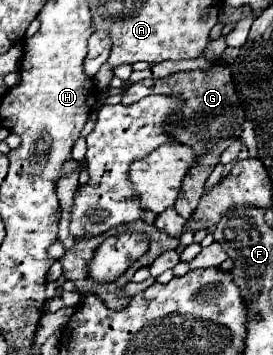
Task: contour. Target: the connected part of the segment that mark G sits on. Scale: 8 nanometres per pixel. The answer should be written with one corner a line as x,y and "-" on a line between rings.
216,63
216,67
208,73
202,71
182,71
182,73
174,73
168,75
164,79
142,79
134,85
130,85
130,89
126,91
122,103
136,103
138,99
142,99
144,95
150,93
162,93
162,95
178,95
182,99
186,99
184,107
180,111
176,111
174,115
170,115
168,119
168,133
184,145
190,145
196,155
200,155
200,165
194,167
184,183
182,183
182,191
180,191
180,199
176,201
176,211
178,215
182,215
184,219
190,219
194,209
198,207
202,189
204,189
204,181
208,179
210,171
220,163
220,155
222,151
240,137
240,123
244,121
244,111
240,109
234,85
232,85
232,77
226,65

